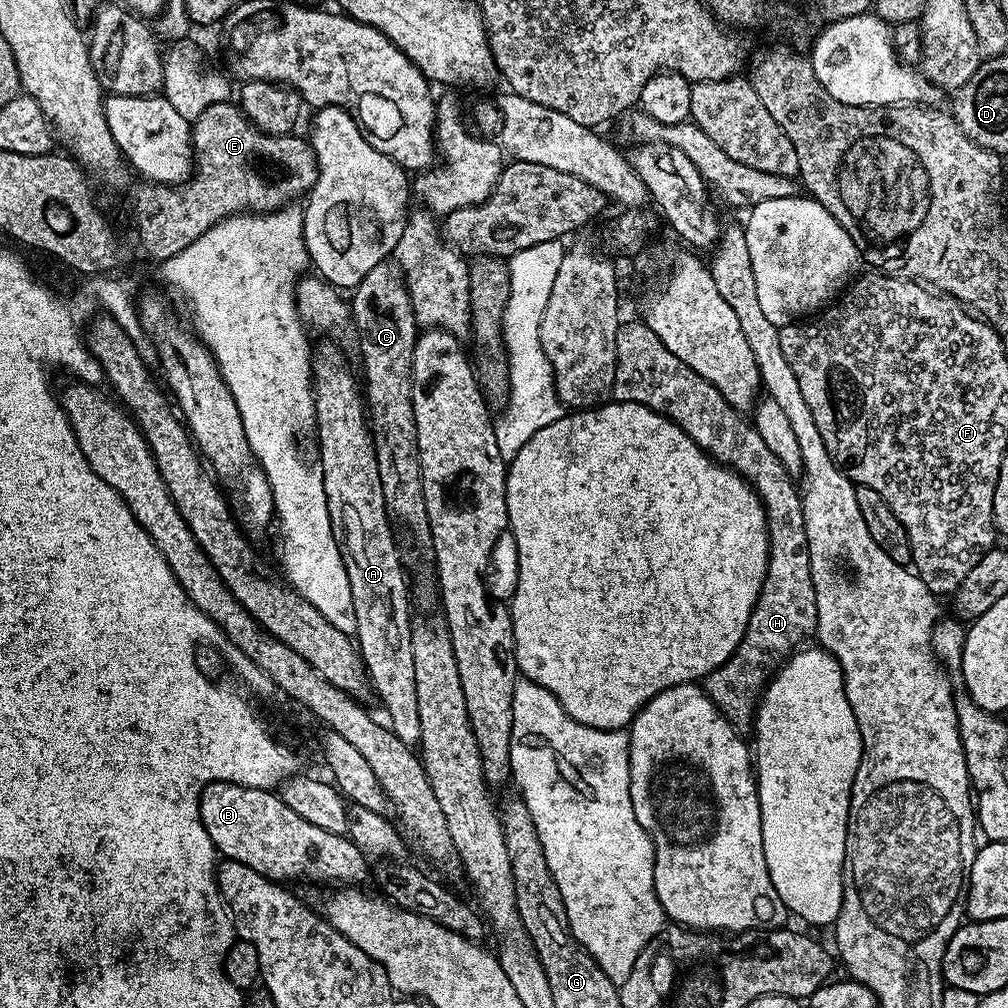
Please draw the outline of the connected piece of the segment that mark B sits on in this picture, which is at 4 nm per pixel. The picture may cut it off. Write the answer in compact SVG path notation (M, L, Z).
M230 782L208 784L200 795L200 817L217 853L225 860L242 862L268 880L313 880L328 886L360 886L368 876L370 860L347 835L330 834L294 814L286 802L266 788L238 786Z

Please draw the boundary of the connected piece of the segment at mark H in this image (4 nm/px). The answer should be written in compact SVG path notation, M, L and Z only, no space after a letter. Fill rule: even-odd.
M643 322L625 323L616 333L616 369L612 383L612 396L617 401L625 400L635 404L645 404L667 420L673 420L694 443L708 453L718 464L732 469L736 475L747 480L752 489L760 495L764 504L764 513L768 519L768 569L762 582L762 590L756 599L754 610L750 614L750 622L742 642L734 650L734 654L722 666L709 672L702 681L704 692L718 706L718 710L732 723L737 730L751 729L756 719L758 701L770 679L780 665L805 643L807 636L816 631L818 622L818 602L814 602L814 578L808 553L808 539L804 529L804 505L801 493L792 485L793 473L787 472L777 456L762 442L762 434L748 421L743 420L741 413L722 398L722 394L706 378L694 374L682 358L670 354L666 346Z

